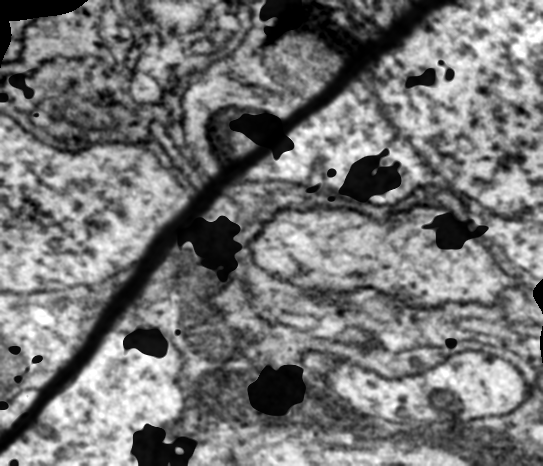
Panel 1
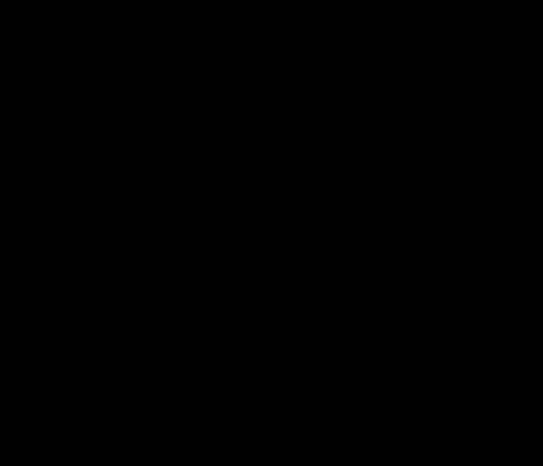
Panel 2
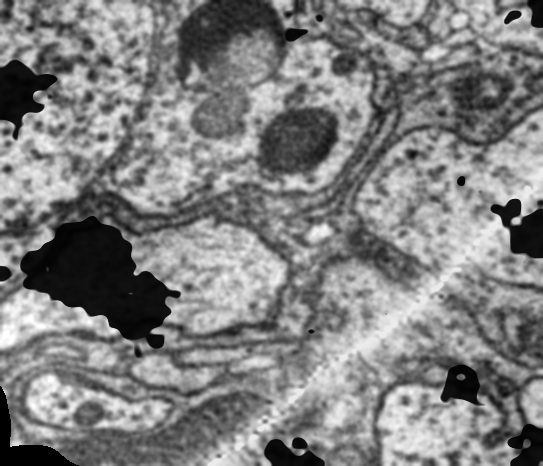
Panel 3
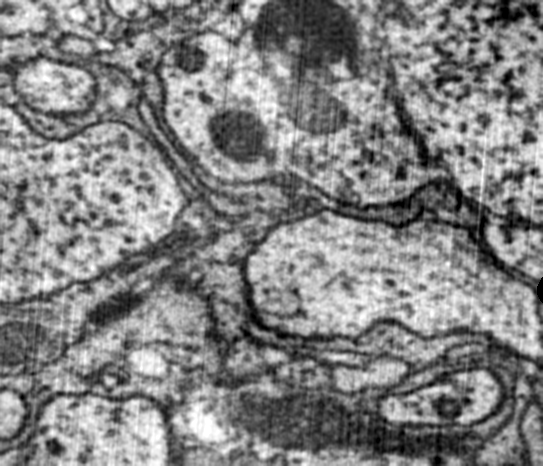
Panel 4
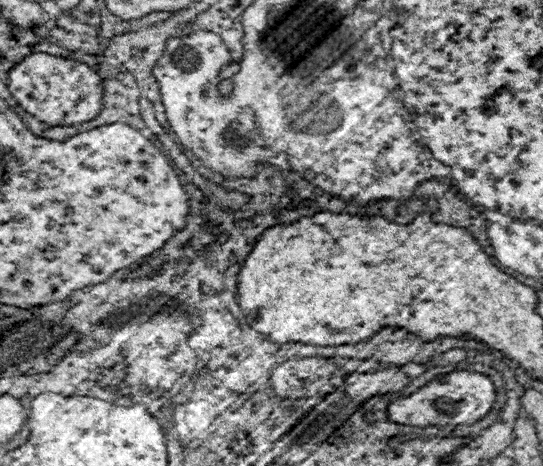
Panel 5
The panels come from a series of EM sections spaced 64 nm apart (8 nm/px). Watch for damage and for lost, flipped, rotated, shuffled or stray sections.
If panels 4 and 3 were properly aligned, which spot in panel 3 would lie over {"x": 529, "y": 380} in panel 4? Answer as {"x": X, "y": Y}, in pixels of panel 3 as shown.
{"x": 7, "y": 386}

